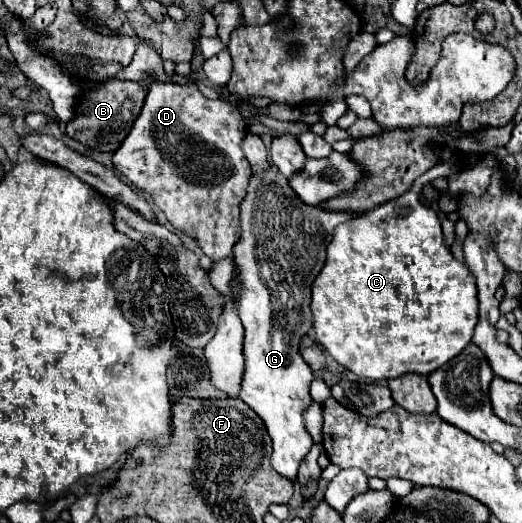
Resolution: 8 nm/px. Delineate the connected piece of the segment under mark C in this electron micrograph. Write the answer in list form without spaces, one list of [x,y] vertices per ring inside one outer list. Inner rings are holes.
[[[420,179],[414,183],[414,187],[392,199],[386,201],[384,205],[362,213],[362,215],[354,215],[350,221],[338,225],[334,229],[334,237],[326,249],[326,263],[324,269],[318,273],[318,277],[312,283],[312,301],[310,301],[310,309],[312,309],[312,317],[314,317],[314,331],[316,331],[316,339],[318,343],[348,371],[356,373],[358,377],[364,379],[372,379],[372,381],[384,381],[384,379],[392,379],[392,377],[400,377],[404,373],[418,373],[418,375],[430,375],[432,371],[436,371],[438,367],[442,367],[444,363],[448,363],[452,357],[456,357],[470,341],[474,335],[474,327],[478,321],[478,299],[476,299],[476,281],[472,279],[472,273],[468,271],[466,265],[462,265],[460,261],[456,261],[452,257],[452,253],[444,247],[444,237],[442,237],[442,227],[440,227],[440,219],[436,215],[436,211],[432,207],[420,205]]]

